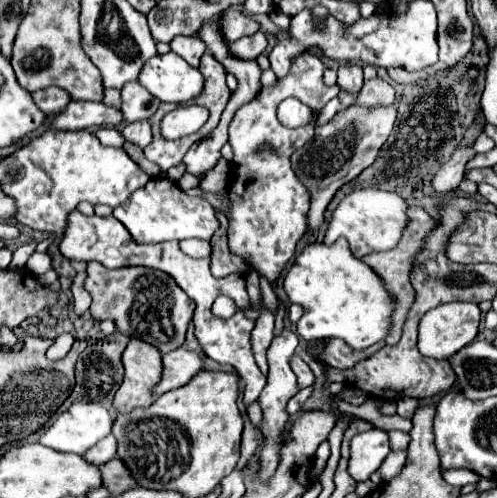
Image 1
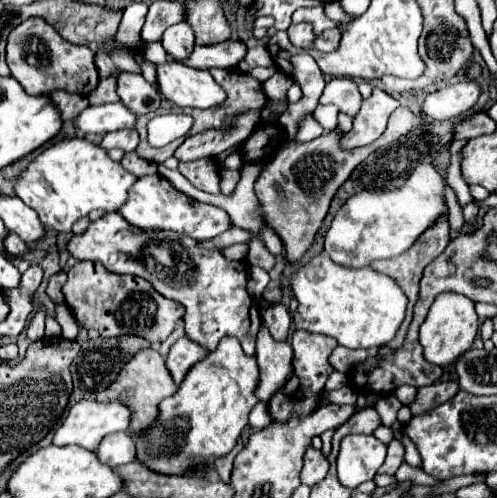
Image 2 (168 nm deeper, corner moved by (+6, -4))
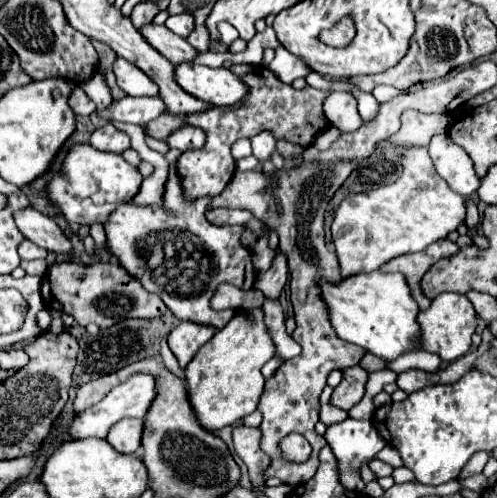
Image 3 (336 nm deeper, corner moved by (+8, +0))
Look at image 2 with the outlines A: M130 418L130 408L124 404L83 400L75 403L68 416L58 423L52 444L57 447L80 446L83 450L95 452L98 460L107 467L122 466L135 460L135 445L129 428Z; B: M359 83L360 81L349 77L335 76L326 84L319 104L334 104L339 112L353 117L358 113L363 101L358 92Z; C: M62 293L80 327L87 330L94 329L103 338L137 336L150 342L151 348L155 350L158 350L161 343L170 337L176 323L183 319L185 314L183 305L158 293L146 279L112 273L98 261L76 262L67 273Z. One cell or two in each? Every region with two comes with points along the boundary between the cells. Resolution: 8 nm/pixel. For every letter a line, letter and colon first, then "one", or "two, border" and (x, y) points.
A: two, border (129, 431), (123, 430), (107, 434), (97, 445), (95, 452)
B: one
C: one

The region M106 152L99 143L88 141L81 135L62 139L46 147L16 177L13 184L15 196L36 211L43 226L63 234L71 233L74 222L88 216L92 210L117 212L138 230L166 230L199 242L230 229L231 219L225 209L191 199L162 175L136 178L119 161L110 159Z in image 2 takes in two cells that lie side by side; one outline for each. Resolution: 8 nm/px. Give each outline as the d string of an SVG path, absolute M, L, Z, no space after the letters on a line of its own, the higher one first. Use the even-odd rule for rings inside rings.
M81 135L62 139L46 147L16 177L13 184L15 196L36 211L43 226L63 234L71 233L74 222L88 216L92 210L117 212L137 178L119 161L110 159L106 152L99 143L88 141Z
M159 174L137 178L117 213L138 230L166 230L174 234L186 235L187 238L199 240L199 242L221 235L232 225L225 209L191 199L175 189L168 179Z

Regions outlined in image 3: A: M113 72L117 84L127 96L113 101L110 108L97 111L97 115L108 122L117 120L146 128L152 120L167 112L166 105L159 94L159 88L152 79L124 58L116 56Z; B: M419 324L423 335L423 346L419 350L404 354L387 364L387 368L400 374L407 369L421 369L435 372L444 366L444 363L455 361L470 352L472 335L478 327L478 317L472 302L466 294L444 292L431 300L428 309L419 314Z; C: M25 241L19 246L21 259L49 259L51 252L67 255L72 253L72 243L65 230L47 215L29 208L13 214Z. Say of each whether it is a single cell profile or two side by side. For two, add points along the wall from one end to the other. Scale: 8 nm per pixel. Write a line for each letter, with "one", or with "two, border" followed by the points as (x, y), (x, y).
A: two, border (158, 94), (142, 96), (127, 96)
B: two, border (420, 349), (436, 353), (444, 362)
C: two, border (25, 238), (31, 240), (37, 246), (43, 247), (49, 253)

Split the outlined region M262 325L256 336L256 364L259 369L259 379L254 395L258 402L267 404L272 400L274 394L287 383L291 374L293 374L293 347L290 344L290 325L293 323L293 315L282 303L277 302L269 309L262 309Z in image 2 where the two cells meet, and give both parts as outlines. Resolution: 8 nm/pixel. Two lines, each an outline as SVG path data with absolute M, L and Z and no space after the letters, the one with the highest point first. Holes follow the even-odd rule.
M277 302L269 309L262 309L261 321L274 342L290 342L289 331L293 323L293 315L285 305Z
M264 324L255 342L259 379L254 395L258 402L267 404L293 374L293 347L290 342L274 342Z

